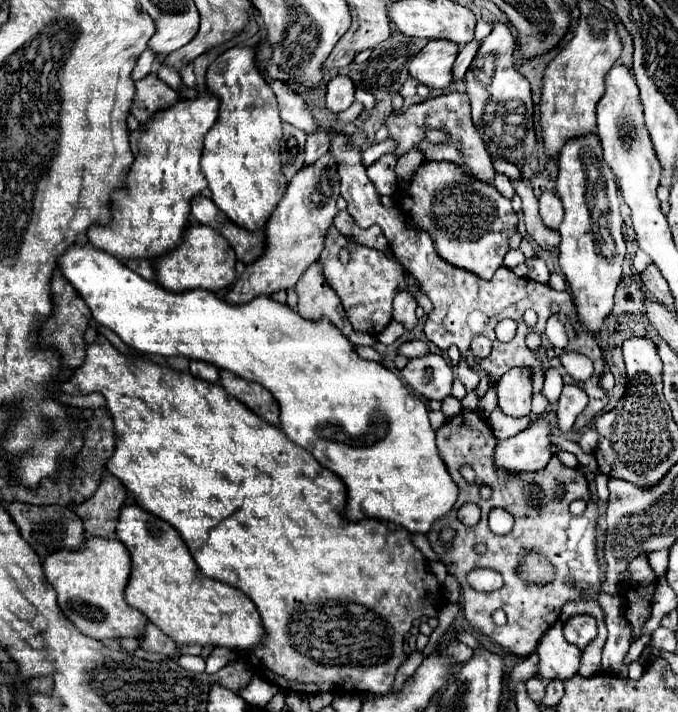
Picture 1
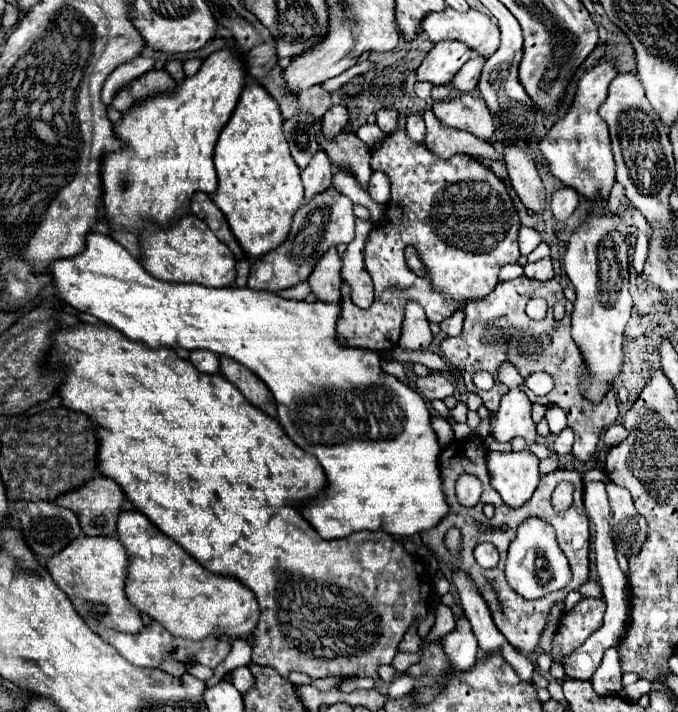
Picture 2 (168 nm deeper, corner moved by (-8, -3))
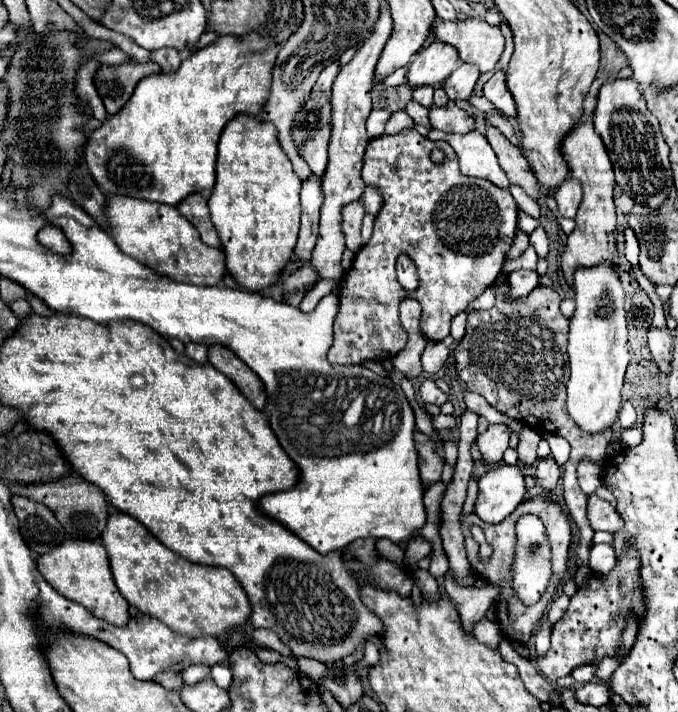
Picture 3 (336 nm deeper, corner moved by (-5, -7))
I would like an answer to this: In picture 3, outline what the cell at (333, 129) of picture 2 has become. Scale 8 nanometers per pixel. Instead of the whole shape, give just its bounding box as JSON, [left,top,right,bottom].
[300,124,330,176]

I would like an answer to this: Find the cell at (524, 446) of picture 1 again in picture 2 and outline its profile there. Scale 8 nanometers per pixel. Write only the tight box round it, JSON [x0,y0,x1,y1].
[487,452,539,506]

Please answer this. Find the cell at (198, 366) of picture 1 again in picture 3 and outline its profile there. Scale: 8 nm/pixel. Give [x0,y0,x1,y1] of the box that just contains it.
[186,344,208,364]

